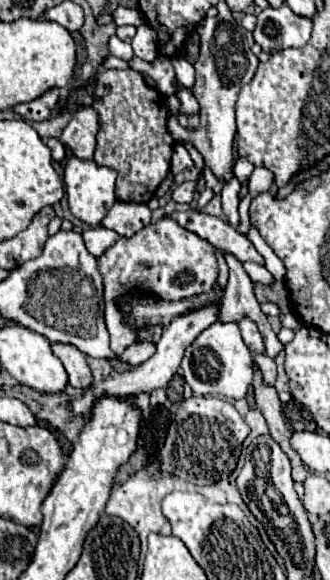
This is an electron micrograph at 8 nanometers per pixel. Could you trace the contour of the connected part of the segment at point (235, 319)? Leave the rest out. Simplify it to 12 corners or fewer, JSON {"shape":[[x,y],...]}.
{"shape":[[225,255],[229,283],[221,299],[219,323],[257,323],[267,355],[281,351],[261,311],[249,275],[233,255]]}

